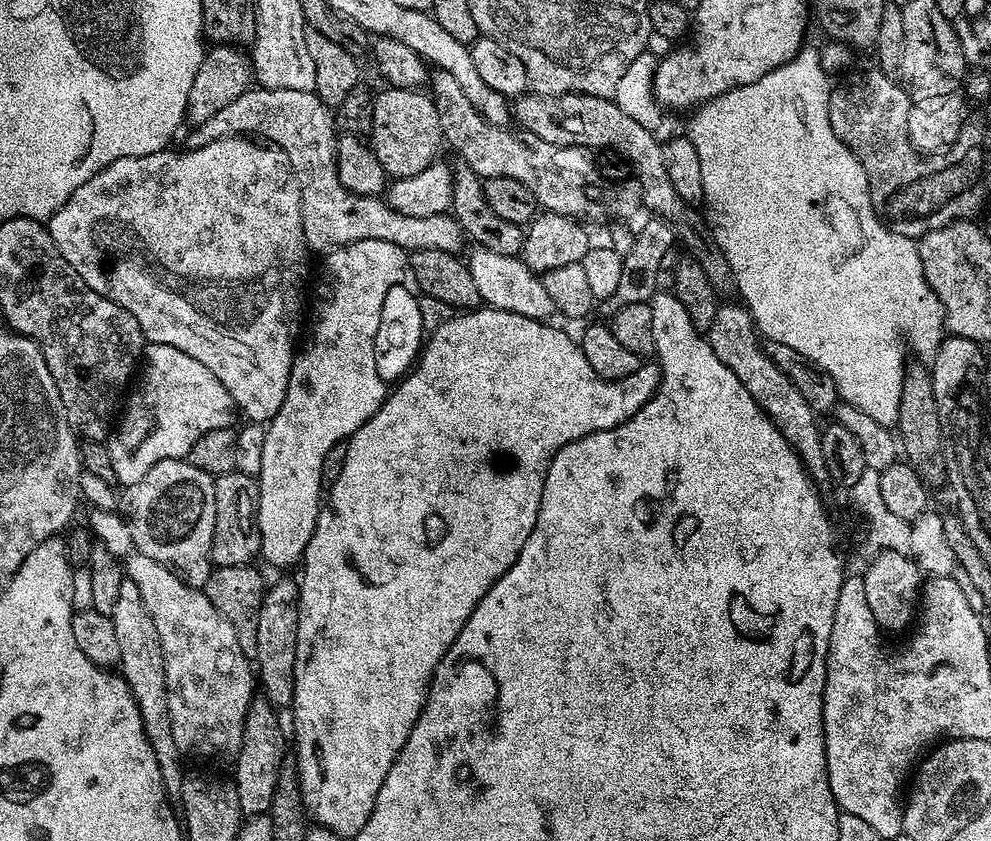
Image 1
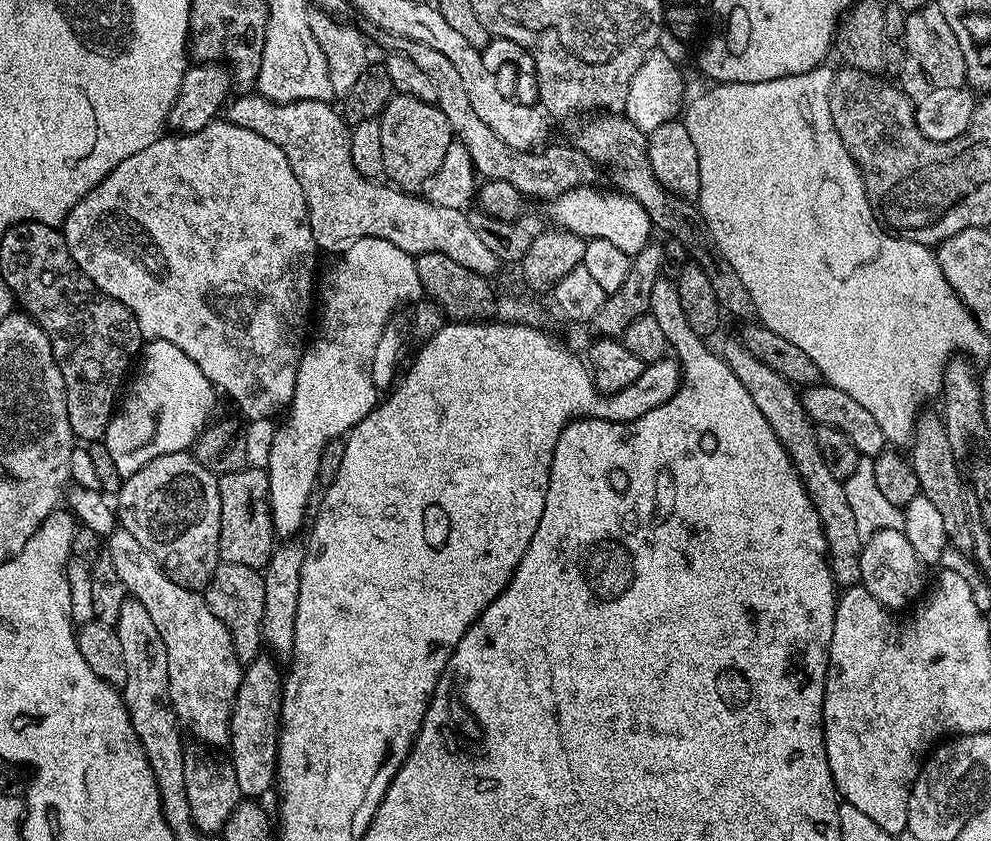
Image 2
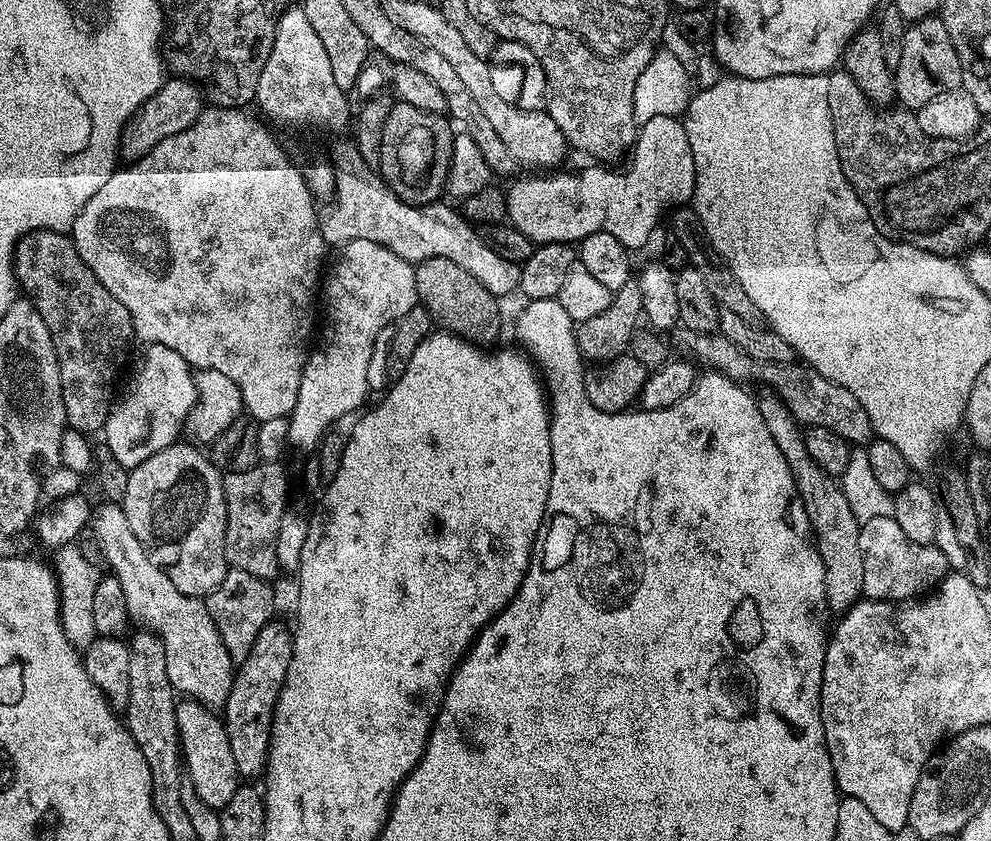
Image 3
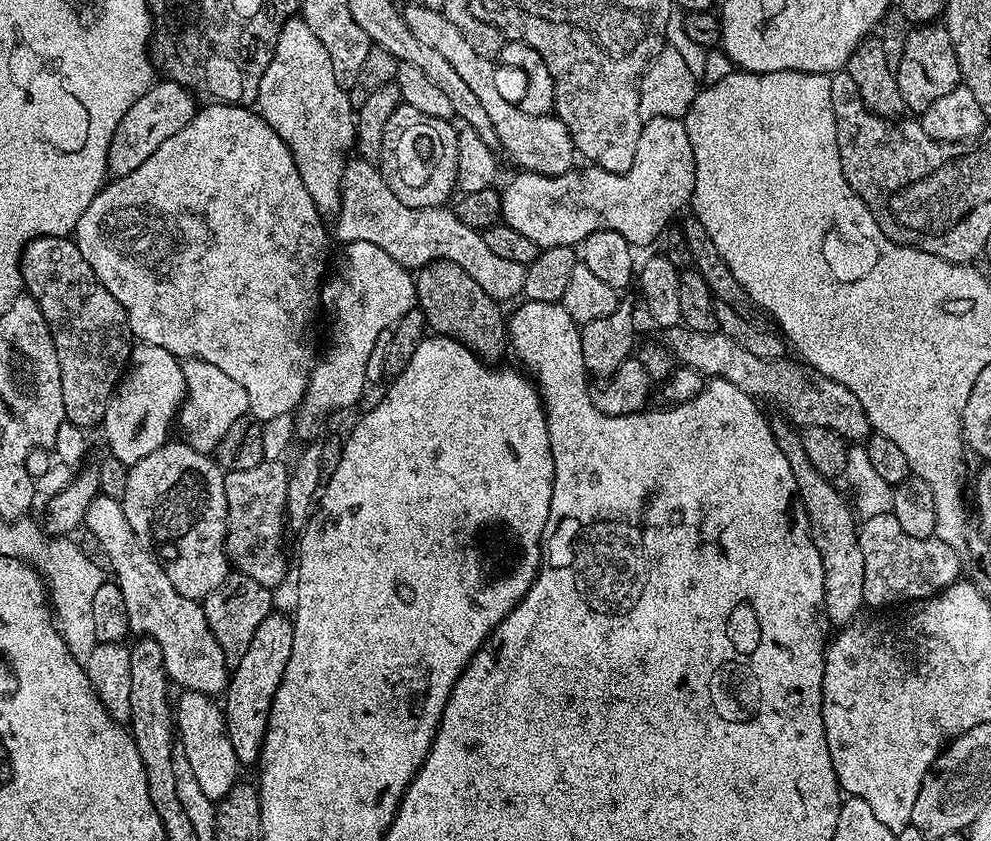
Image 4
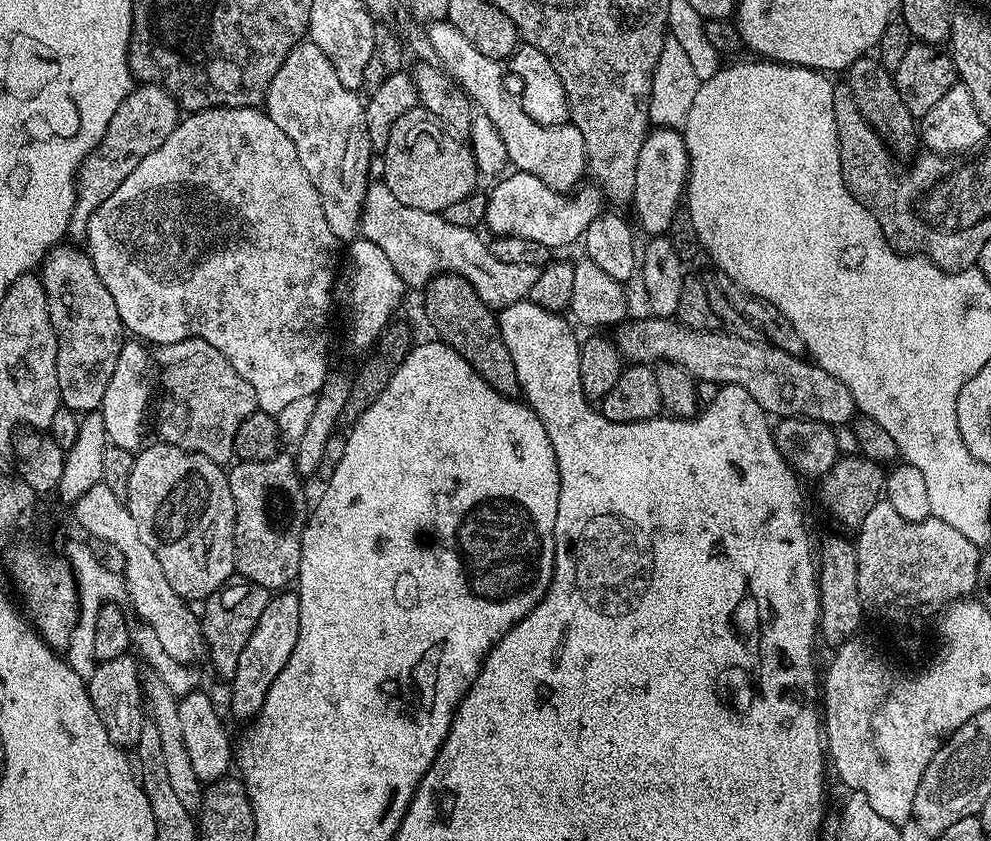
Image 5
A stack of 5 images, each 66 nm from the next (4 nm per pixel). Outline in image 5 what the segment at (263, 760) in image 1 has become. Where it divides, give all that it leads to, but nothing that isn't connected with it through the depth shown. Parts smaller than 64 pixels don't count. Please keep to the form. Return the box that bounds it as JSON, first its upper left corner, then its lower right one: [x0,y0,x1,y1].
[230,590,299,721]

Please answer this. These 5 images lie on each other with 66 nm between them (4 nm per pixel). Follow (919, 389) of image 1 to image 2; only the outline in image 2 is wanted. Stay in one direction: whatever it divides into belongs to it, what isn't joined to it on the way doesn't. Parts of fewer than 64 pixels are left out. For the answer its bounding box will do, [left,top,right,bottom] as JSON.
[910,412,972,551]

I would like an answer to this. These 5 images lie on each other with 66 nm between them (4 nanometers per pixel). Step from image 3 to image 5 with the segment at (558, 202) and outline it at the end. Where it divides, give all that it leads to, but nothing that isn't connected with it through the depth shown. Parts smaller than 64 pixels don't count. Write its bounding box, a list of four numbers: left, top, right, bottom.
[484,127,689,250]

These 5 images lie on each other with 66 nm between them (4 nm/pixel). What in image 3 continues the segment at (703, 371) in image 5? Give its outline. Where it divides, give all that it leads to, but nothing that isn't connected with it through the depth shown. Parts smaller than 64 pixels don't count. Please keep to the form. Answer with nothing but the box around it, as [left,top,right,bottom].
[684,331,874,446]

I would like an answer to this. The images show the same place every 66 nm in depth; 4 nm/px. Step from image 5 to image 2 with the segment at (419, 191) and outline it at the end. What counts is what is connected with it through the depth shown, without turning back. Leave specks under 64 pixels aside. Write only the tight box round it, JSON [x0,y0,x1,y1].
[378,94,454,190]

